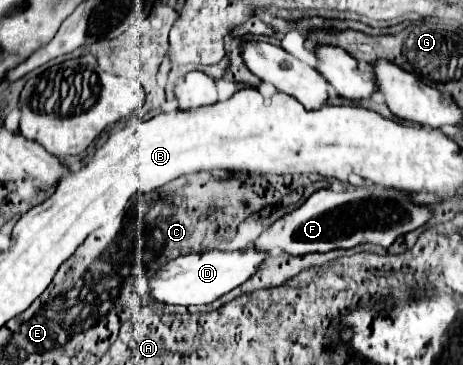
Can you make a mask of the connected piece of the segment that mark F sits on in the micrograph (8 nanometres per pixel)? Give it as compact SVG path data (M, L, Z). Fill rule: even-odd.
M362 187L354 193L336 193L332 189L320 189L308 197L308 201L280 217L266 231L262 231L252 247L256 251L272 253L286 251L290 255L306 255L306 253L324 253L336 247L356 247L358 243L376 243L388 249L396 237L410 233L422 227L432 217L428 207L412 203L404 193L396 189L378 189L378 187Z

